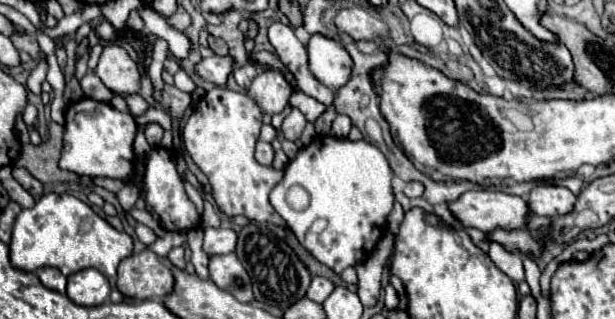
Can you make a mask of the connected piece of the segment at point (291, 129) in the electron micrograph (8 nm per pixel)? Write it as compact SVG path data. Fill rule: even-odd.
M292 109L292 113L282 121L280 135L288 141L296 141L300 137L304 125L306 125L306 117L298 109Z

